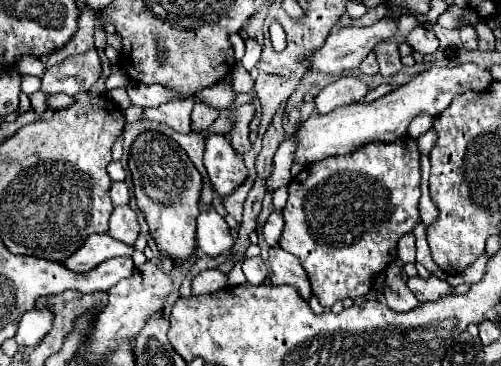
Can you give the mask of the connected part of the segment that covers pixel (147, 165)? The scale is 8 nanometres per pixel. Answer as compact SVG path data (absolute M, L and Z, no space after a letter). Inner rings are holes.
M144 131L130 147L128 169L132 173L134 195L146 217L150 235L158 249L172 261L188 261L196 249L196 217L202 177L184 149L160 131Z

